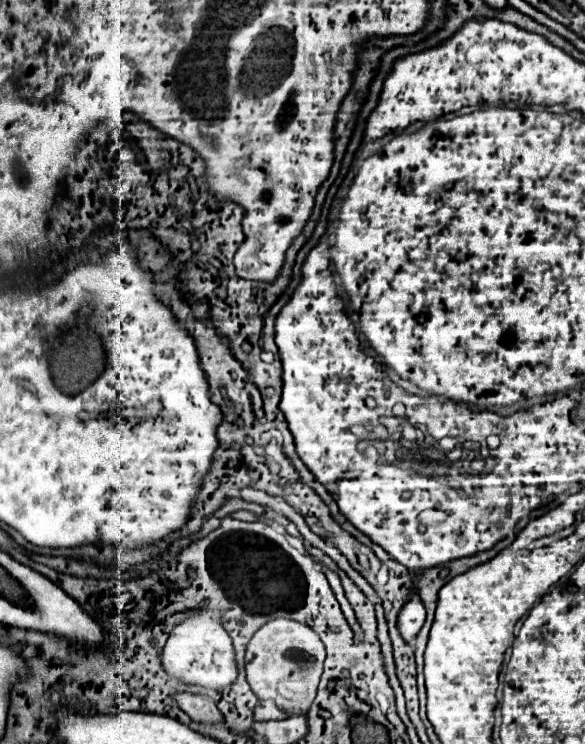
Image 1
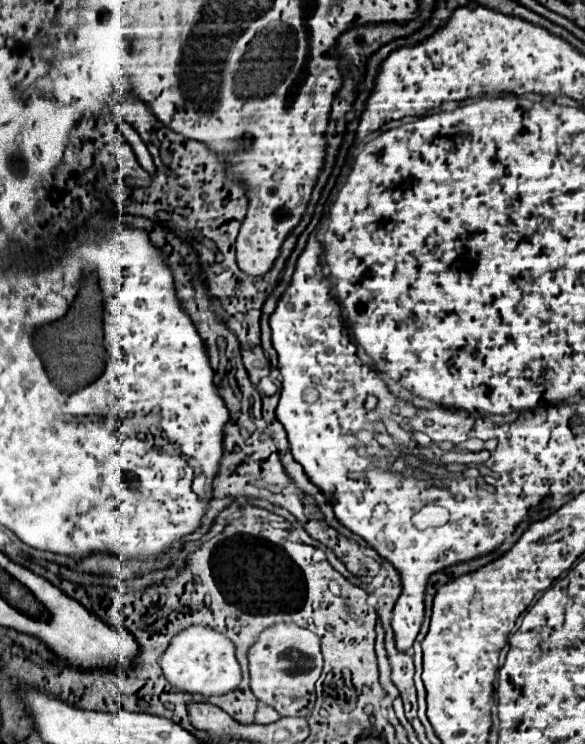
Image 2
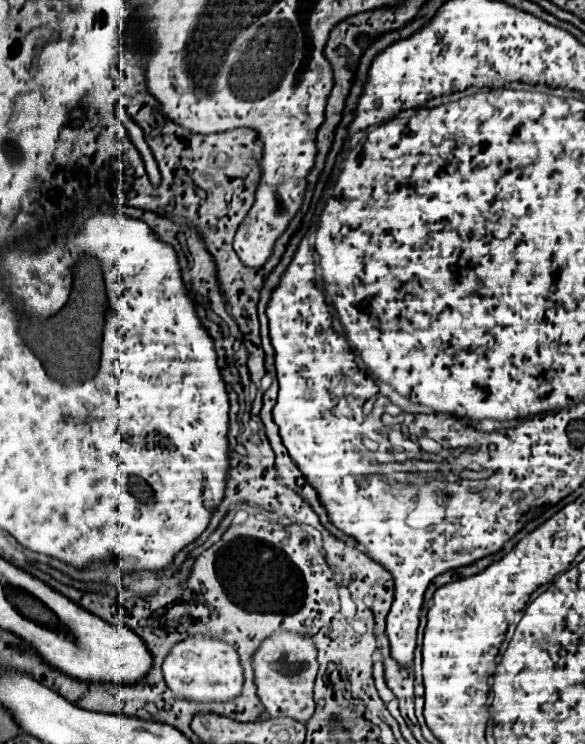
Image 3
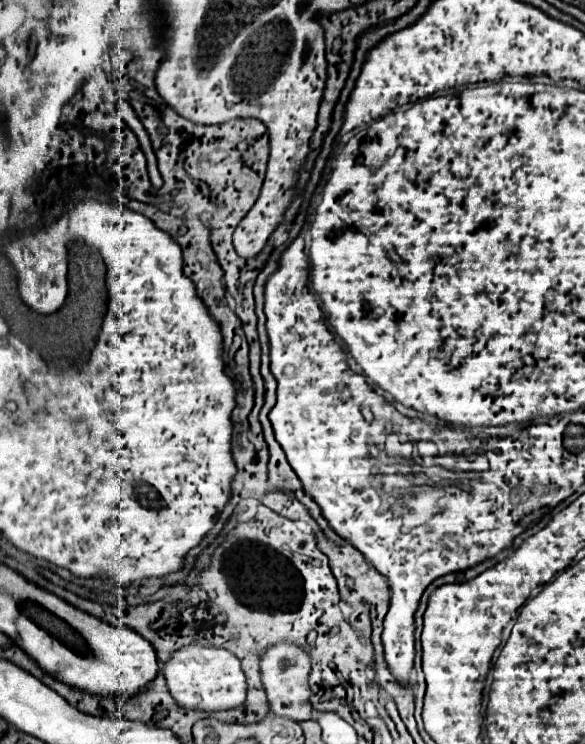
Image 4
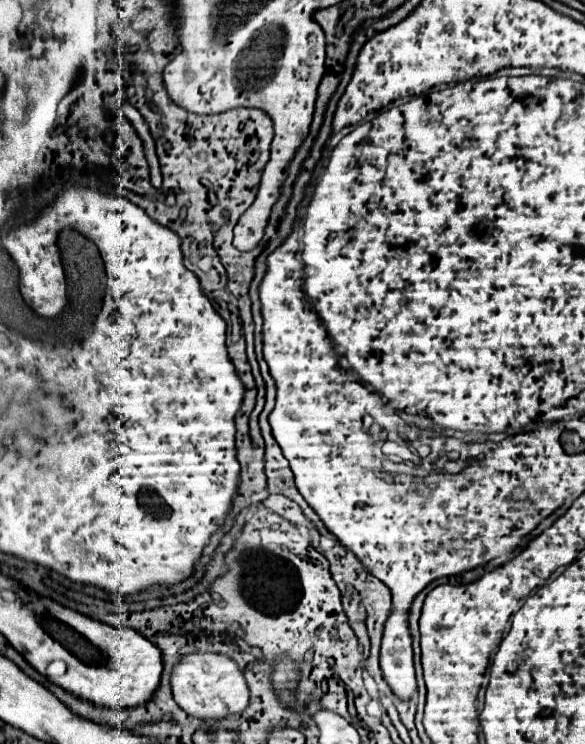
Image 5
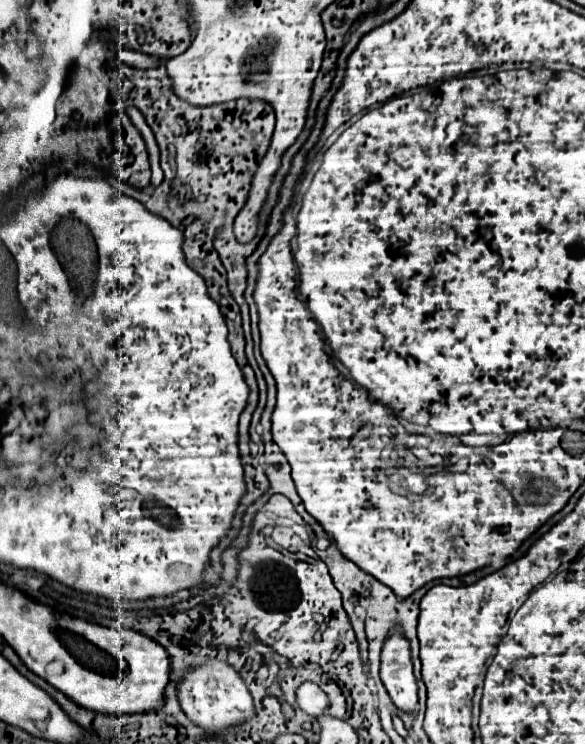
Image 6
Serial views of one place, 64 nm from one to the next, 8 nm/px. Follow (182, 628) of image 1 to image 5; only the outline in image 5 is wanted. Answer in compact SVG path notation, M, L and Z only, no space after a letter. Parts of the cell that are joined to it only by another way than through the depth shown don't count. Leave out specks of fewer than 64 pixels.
M192 652L180 660L172 672L172 694L176 704L194 718L226 718L230 714L244 712L248 708L250 692L246 680L234 660L212 654L212 652Z

